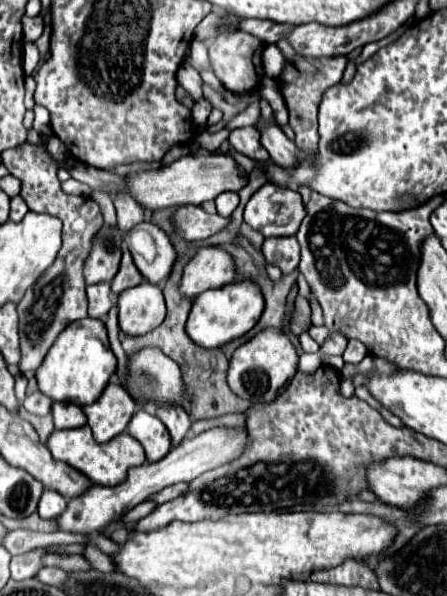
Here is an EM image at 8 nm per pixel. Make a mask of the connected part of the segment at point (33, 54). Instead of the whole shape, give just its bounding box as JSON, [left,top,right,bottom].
[22,44,40,76]

